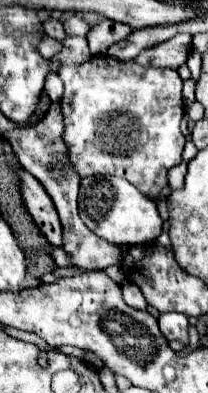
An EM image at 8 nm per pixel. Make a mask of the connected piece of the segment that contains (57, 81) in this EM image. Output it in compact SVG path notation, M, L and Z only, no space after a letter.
M55 72L45 80L45 92L49 94L49 98L53 102L61 100L61 96L63 96L63 82L61 82L61 78Z

